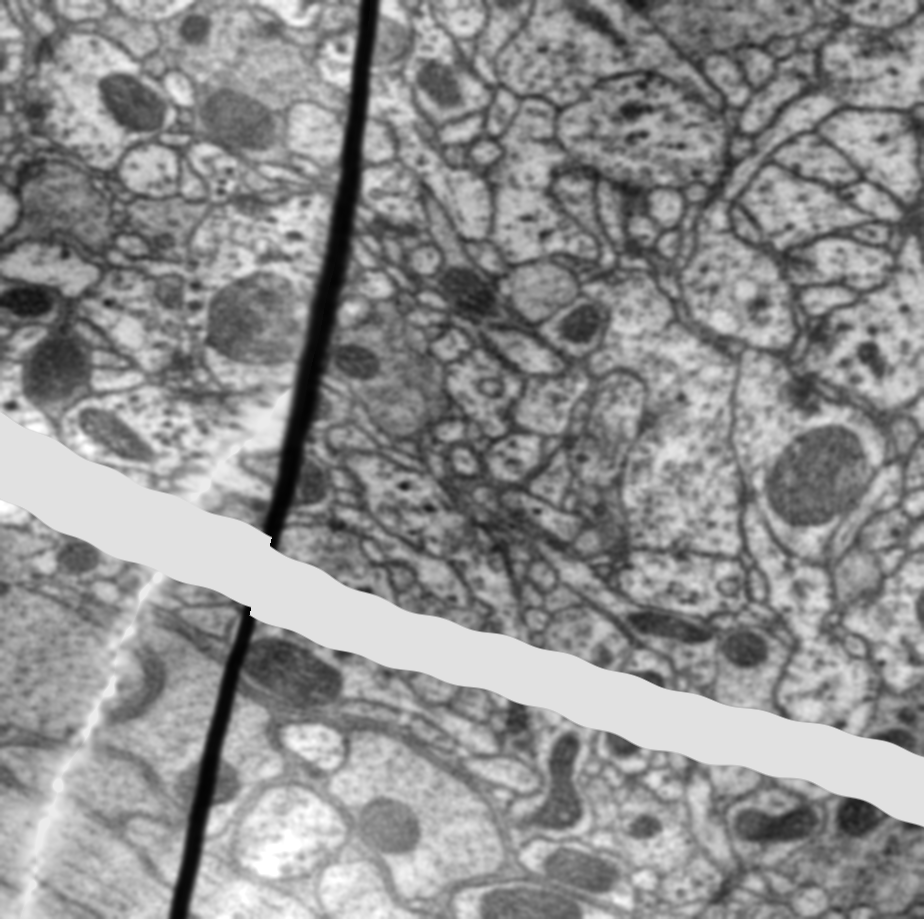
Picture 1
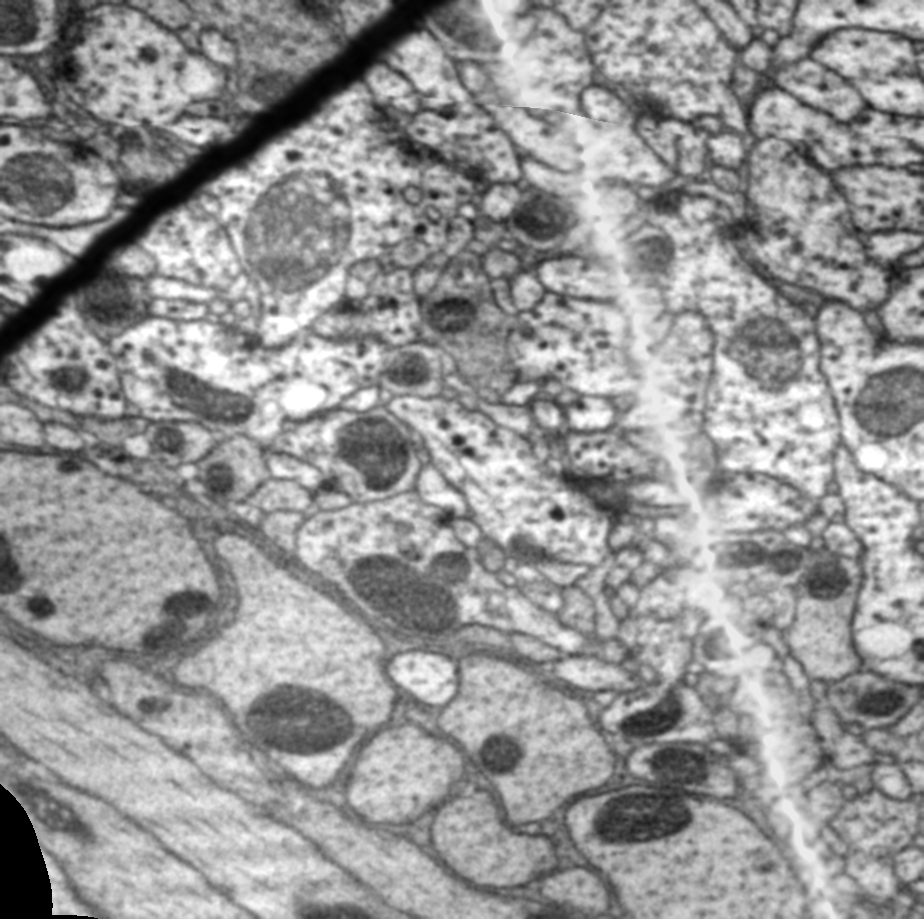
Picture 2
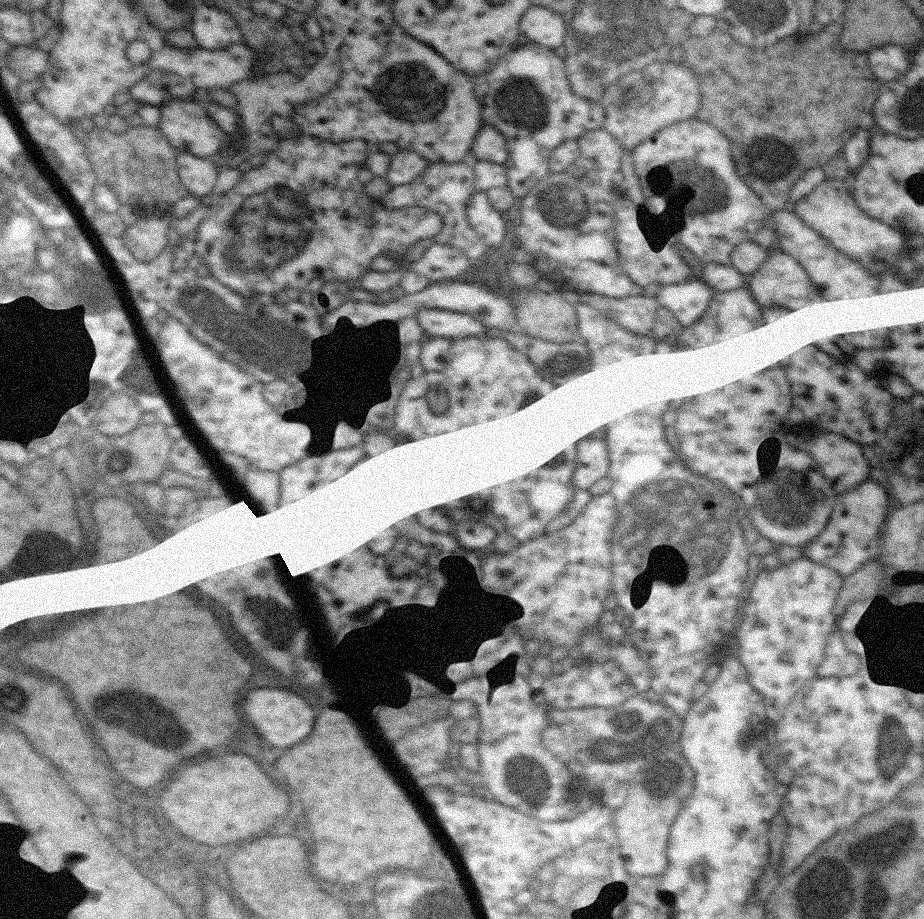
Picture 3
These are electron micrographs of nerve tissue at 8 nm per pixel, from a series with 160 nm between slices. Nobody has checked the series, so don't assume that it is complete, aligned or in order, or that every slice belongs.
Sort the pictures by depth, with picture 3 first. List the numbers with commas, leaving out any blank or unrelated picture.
3, 2, 1

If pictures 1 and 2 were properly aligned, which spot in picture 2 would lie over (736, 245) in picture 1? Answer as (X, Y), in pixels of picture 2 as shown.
(803, 183)

